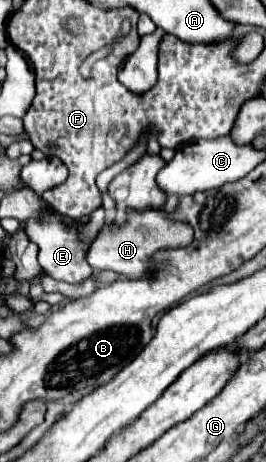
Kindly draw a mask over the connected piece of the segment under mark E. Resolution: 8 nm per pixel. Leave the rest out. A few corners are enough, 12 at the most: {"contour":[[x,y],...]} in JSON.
{"contour":[[60,216],[28,220],[38,262],[54,280],[92,276],[88,246]]}

